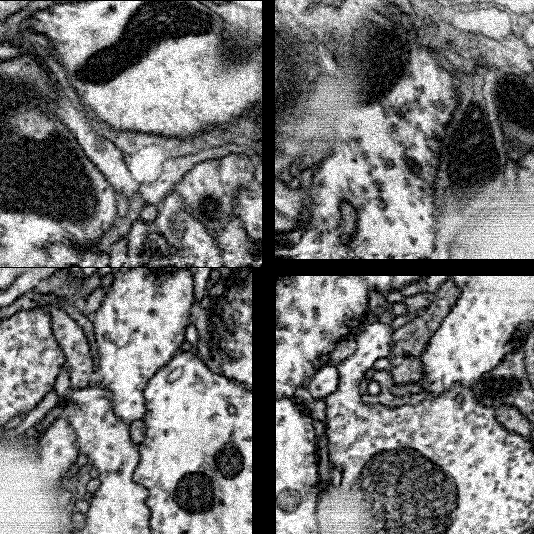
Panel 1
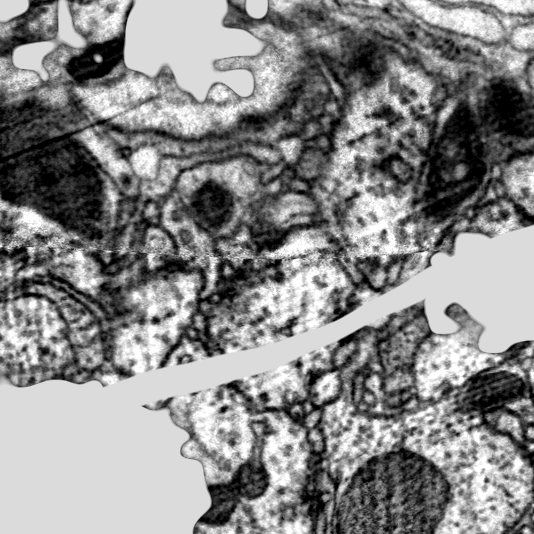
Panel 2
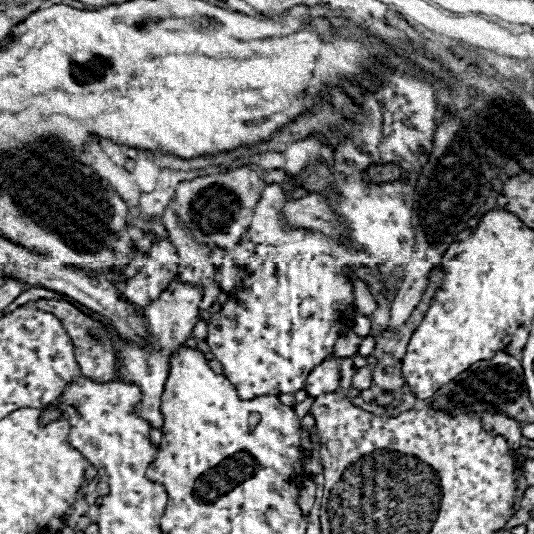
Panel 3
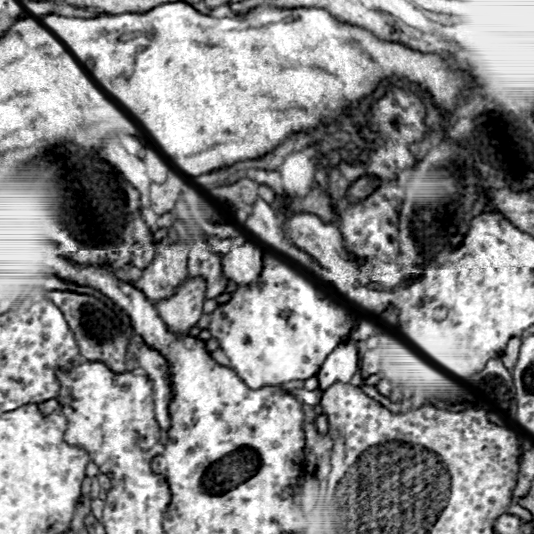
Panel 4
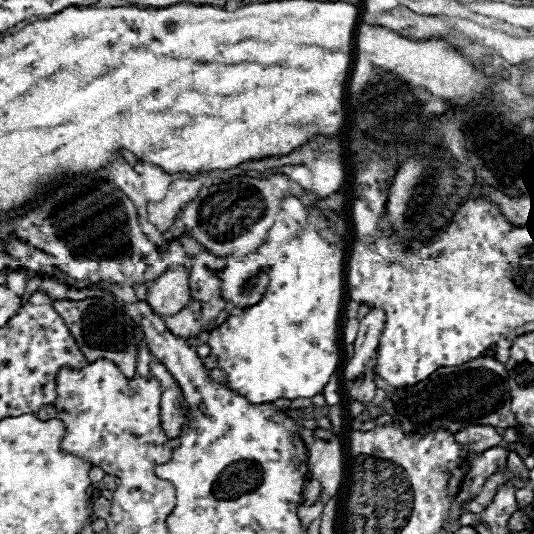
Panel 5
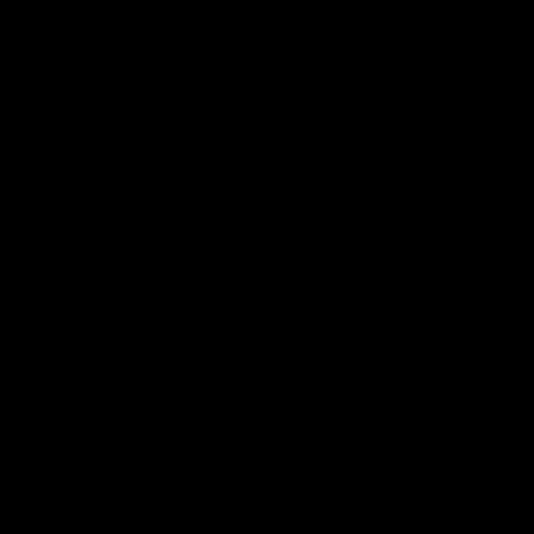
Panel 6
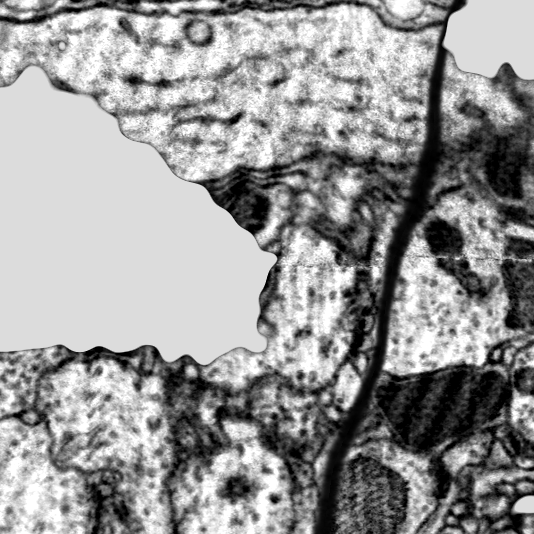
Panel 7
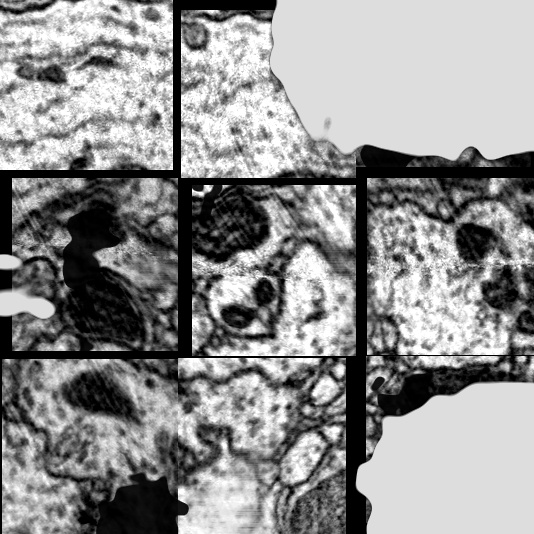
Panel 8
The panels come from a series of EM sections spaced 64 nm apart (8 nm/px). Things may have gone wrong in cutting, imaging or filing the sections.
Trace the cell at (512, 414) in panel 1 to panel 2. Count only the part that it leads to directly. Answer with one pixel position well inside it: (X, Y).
(505, 421)

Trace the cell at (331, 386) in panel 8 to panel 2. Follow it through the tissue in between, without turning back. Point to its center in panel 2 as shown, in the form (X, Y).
(327, 387)

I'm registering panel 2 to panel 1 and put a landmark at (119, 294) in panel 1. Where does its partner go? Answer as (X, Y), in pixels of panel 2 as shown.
(129, 281)

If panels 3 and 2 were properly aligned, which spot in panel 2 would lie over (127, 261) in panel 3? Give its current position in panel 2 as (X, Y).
(122, 250)

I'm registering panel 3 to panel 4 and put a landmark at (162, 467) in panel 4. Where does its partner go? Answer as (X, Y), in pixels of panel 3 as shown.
(157, 473)

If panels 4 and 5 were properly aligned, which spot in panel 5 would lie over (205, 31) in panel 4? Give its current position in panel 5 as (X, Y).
(228, 23)

